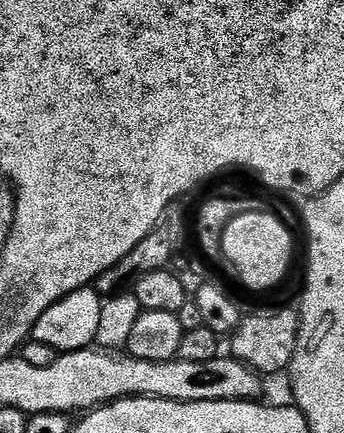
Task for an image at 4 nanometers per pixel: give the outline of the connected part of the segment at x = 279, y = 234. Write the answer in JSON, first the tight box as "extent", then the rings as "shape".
{"extent":[220,208,292,290],"shape":[[[252,208],[226,224],[220,253],[223,261],[232,265],[242,285],[252,290],[272,290],[292,266],[292,234],[284,227],[282,219]]]}

